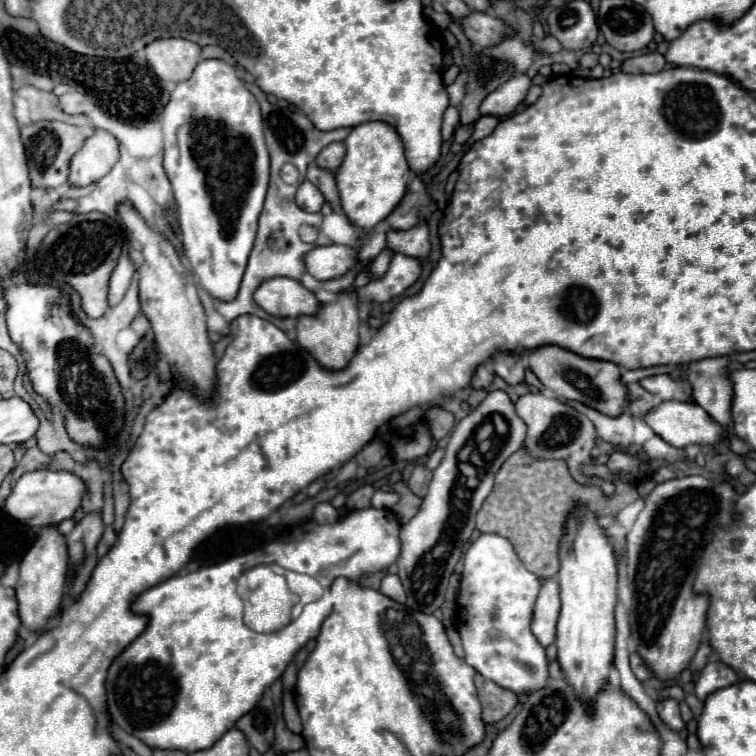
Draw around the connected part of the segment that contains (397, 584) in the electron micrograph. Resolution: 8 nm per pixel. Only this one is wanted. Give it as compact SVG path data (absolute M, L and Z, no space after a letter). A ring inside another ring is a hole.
M387 574L381 580L381 594L389 596L391 600L395 600L399 604L405 604L405 590L403 590L403 584L401 584L399 576L395 576L395 574Z

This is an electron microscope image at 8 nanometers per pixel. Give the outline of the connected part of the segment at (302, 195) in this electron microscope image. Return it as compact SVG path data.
M305 180L299 188L297 188L297 194L295 194L295 202L299 208L303 208L305 212L319 212L325 198L323 194L319 192L319 188L315 184L311 184L309 180Z

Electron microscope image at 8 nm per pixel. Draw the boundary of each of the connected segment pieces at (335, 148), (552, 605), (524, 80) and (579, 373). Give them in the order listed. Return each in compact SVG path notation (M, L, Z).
M331 142L317 154L317 166L335 172L337 164L341 164L341 156L345 156L345 144L343 142Z
M545 580L541 586L541 592L535 602L531 630L539 644L547 648L555 640L555 626L559 618L559 584L555 580Z
M517 74L509 84L501 84L501 88L493 90L483 102L481 102L481 116L495 116L503 118L509 116L525 98L527 90L531 86L531 78L527 74Z
M541 346L527 354L529 368L535 372L535 376L541 380L541 384L549 390L553 390L557 396L563 396L567 400L583 402L585 406L605 414L605 416L621 416L625 404L629 402L629 390L621 382L619 366L605 360L591 360L577 356L565 348L559 346Z

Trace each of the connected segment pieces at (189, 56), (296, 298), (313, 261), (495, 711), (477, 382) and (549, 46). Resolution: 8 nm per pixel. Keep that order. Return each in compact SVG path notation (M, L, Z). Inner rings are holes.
M169 38L147 44L145 54L149 66L157 72L157 76L161 76L161 80L183 82L193 74L201 58L201 46L189 40Z
M285 276L269 278L261 282L253 294L255 302L271 316L301 316L301 312L313 312L317 308L317 298L301 282Z
M327 244L305 254L305 268L317 280L333 280L343 276L355 264L357 252L349 246Z
M481 674L475 676L475 686L479 690L479 700L483 706L483 720L487 724L501 720L517 704L517 694L493 684L491 680L485 680Z
M479 366L477 368L477 372L475 372L475 378L473 378L473 388L477 388L477 390L481 390L481 388L489 388L491 386L491 382L493 382L493 376L495 376L495 372L493 370L489 370L487 366Z
M547 36L545 40L535 42L535 48L537 50L545 50L545 54L553 54L553 52L559 52L561 50L561 44L553 36Z

